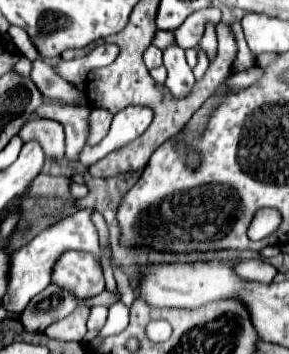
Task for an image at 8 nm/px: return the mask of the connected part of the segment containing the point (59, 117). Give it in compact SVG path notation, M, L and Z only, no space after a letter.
M41 105L39 117L45 119L55 119L65 127L67 135L67 149L65 155L69 159L77 159L77 153L85 145L87 137L87 117L89 117L89 107L57 107L57 105Z

